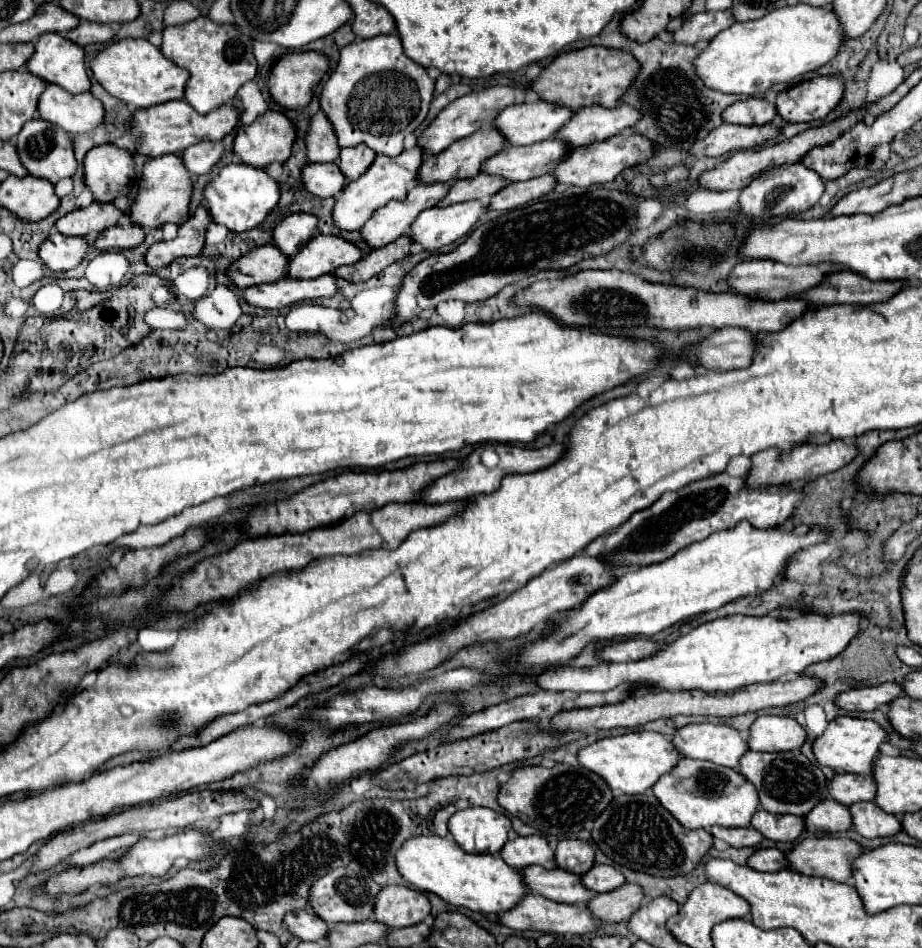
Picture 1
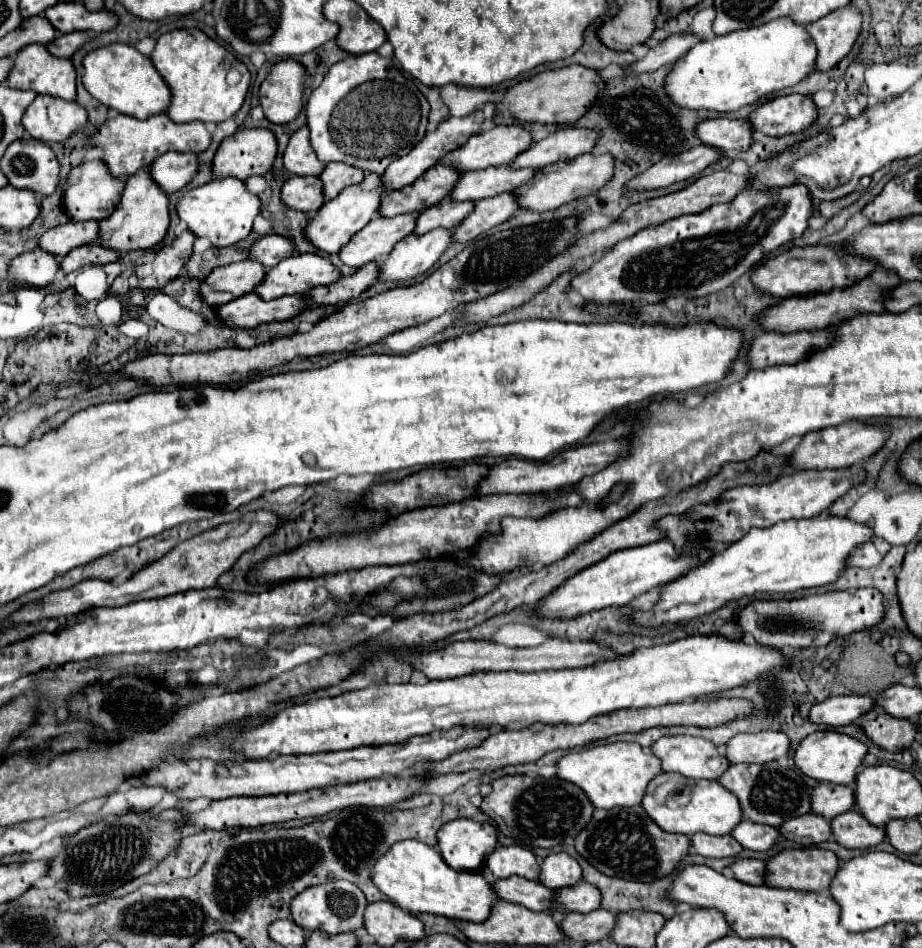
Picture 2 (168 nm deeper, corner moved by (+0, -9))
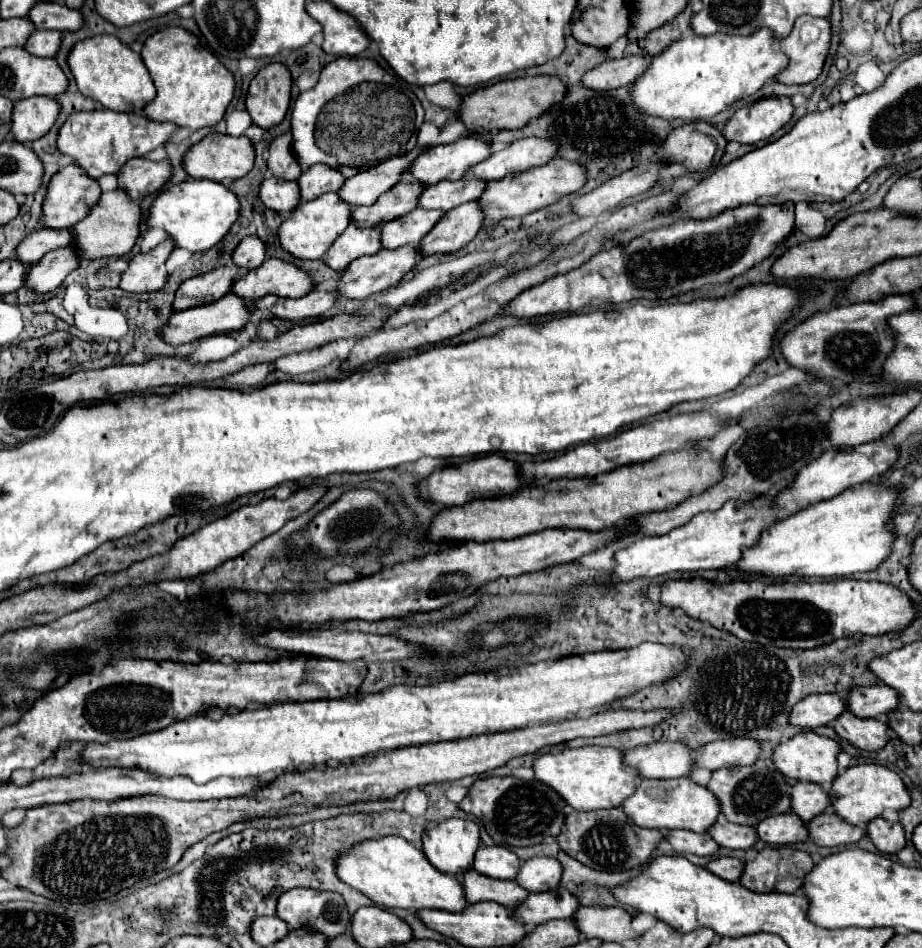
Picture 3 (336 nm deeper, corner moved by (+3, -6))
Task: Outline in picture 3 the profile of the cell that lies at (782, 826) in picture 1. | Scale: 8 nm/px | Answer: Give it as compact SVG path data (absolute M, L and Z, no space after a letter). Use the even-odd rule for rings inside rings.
M724 819L716 821L706 833L720 847L728 847L728 849L750 849L756 843L754 827L740 827L740 825L728 823Z

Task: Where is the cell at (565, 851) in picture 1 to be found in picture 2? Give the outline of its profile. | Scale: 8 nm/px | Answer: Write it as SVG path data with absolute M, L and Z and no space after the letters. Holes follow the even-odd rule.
M567 852L551 854L541 864L541 884L547 884L551 890L559 890L563 886L573 886L583 878L583 870L579 862Z

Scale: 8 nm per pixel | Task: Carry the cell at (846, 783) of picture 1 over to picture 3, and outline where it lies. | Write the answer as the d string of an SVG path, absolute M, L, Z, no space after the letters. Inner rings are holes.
M796 783L790 793L790 811L802 821L808 821L828 811L828 793L814 783Z

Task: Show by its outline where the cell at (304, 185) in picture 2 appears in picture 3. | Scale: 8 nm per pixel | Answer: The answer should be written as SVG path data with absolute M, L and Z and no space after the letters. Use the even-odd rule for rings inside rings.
M268 177L260 183L258 197L264 207L276 213L288 213L292 207L296 207L296 203L300 203L300 191L296 191L296 183L288 183L276 177Z

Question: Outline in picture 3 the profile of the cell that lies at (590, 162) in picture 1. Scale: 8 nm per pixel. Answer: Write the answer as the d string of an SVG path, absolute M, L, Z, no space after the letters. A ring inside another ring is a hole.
M554 157L542 167L534 167L516 175L506 175L498 181L488 181L478 199L478 205L482 207L484 217L496 223L506 217L524 217L542 207L548 207L560 197L576 193L580 187L584 187L584 167L576 167L576 163L568 163L566 159Z

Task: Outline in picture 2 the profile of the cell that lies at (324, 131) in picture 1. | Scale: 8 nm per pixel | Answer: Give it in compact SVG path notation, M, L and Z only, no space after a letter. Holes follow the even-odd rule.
M303 126L299 128L291 140L289 146L283 154L283 164L291 174L299 176L319 176L325 168L323 162L319 162L311 142L309 142L309 128Z

